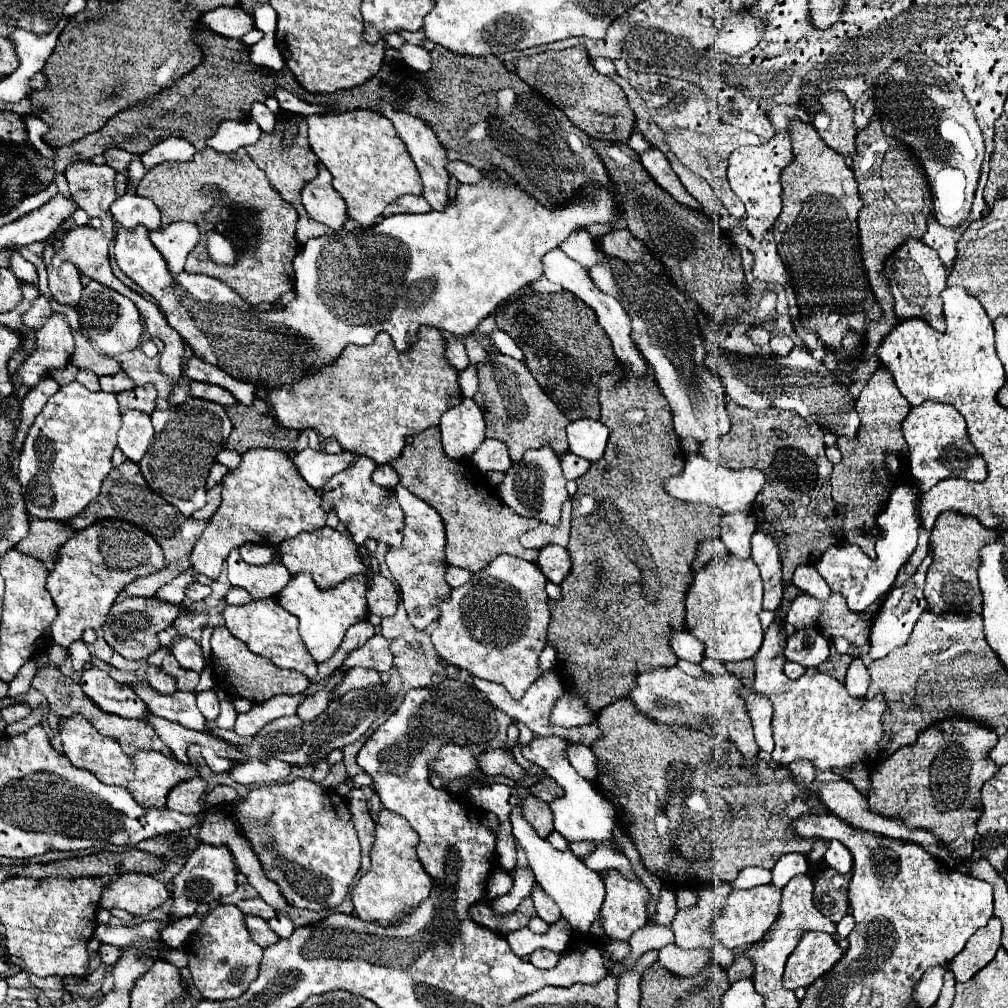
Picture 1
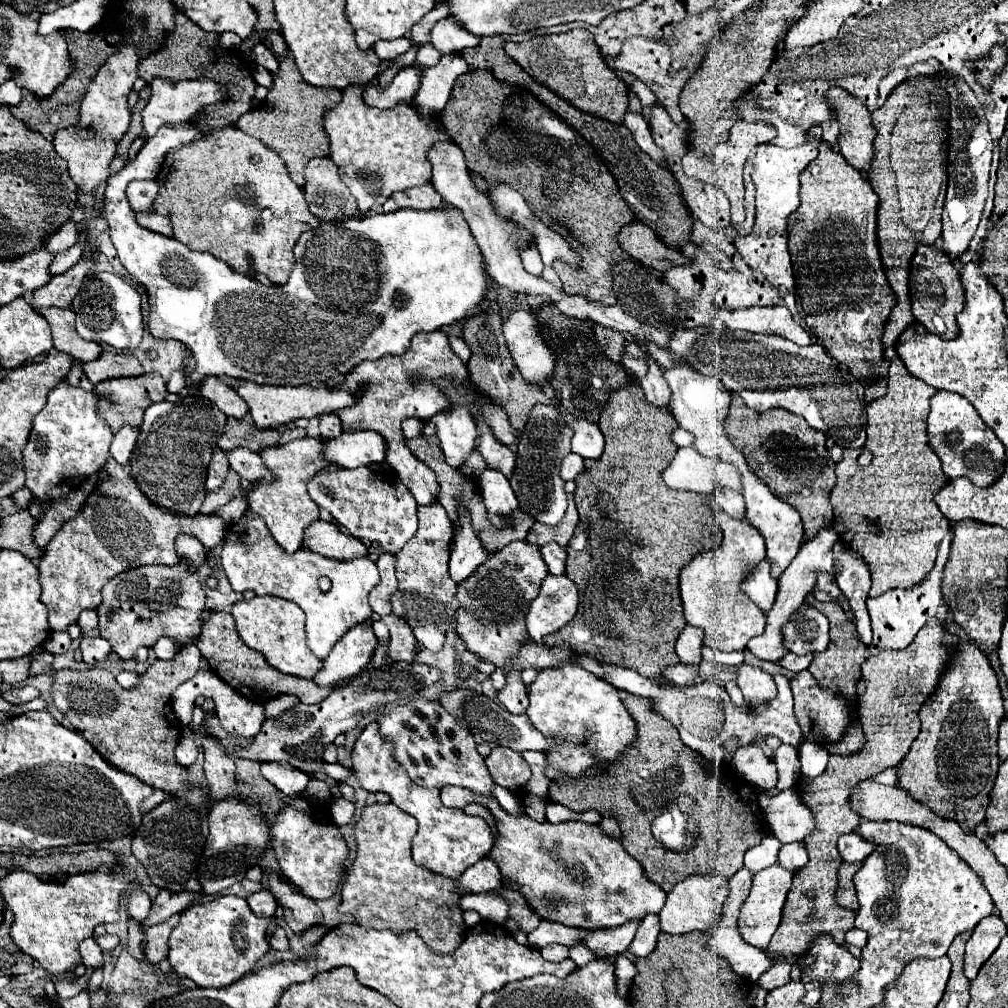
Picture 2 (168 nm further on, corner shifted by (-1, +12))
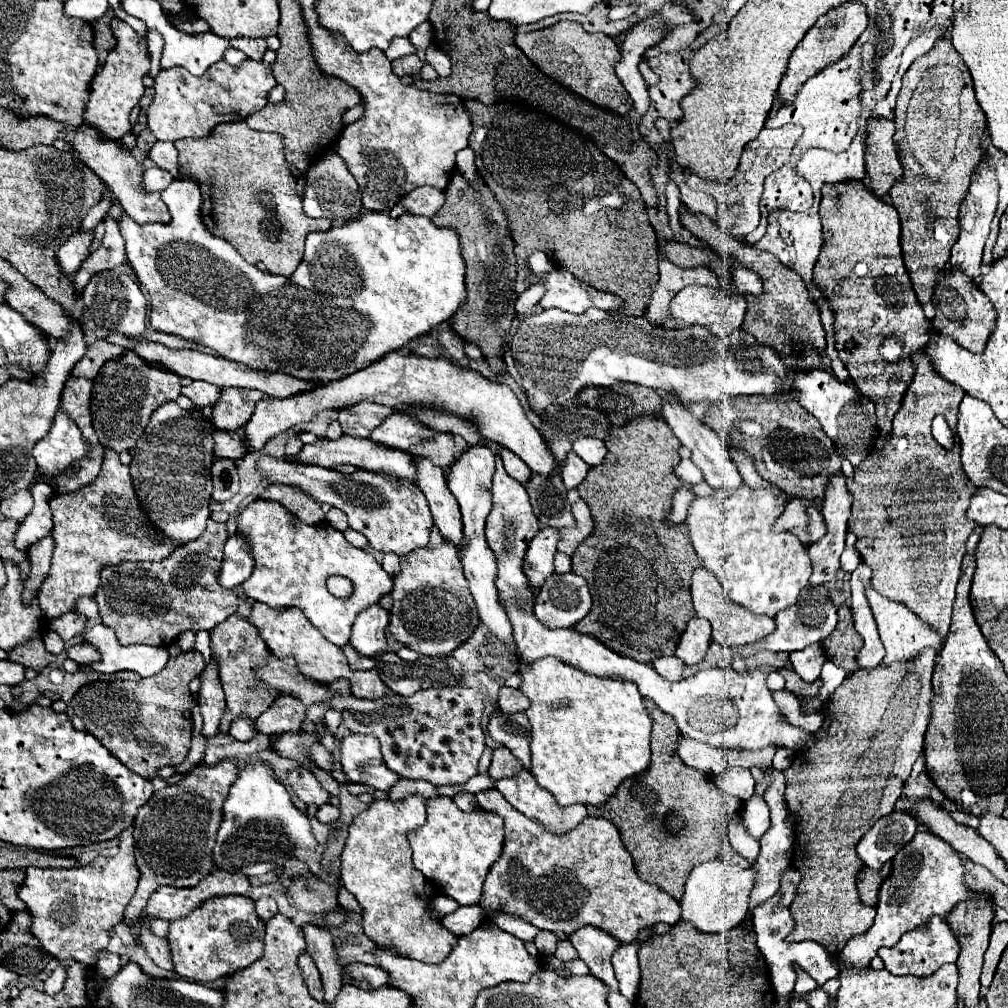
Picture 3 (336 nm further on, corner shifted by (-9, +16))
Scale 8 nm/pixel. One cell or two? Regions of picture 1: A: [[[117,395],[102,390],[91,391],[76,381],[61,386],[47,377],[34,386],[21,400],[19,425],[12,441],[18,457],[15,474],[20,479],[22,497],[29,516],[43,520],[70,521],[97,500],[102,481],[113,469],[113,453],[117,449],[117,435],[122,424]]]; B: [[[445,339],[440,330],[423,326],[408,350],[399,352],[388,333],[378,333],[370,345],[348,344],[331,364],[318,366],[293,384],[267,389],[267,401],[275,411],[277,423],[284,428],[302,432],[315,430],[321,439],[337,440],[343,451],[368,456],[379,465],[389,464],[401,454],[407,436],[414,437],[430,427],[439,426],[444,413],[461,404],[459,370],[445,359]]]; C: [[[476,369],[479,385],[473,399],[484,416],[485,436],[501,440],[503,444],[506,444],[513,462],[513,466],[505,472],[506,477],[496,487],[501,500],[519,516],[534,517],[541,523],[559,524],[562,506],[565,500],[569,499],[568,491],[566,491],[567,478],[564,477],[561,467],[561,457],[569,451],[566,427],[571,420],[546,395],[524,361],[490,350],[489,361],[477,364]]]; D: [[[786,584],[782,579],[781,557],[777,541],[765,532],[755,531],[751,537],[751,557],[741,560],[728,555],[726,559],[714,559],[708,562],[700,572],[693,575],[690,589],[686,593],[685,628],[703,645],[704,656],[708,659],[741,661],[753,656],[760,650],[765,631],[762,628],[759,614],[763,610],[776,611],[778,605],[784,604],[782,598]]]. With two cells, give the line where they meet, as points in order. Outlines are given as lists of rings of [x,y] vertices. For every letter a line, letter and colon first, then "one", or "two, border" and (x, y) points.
A: two, border (61, 386), (43, 405), (27, 429), (18, 454)
B: one
C: two, border (560, 457), (547, 444), (543, 444), (529, 449), (520, 459), (513, 463)
D: two, border (751, 557), (758, 569), (762, 582), (761, 606), (763, 608)

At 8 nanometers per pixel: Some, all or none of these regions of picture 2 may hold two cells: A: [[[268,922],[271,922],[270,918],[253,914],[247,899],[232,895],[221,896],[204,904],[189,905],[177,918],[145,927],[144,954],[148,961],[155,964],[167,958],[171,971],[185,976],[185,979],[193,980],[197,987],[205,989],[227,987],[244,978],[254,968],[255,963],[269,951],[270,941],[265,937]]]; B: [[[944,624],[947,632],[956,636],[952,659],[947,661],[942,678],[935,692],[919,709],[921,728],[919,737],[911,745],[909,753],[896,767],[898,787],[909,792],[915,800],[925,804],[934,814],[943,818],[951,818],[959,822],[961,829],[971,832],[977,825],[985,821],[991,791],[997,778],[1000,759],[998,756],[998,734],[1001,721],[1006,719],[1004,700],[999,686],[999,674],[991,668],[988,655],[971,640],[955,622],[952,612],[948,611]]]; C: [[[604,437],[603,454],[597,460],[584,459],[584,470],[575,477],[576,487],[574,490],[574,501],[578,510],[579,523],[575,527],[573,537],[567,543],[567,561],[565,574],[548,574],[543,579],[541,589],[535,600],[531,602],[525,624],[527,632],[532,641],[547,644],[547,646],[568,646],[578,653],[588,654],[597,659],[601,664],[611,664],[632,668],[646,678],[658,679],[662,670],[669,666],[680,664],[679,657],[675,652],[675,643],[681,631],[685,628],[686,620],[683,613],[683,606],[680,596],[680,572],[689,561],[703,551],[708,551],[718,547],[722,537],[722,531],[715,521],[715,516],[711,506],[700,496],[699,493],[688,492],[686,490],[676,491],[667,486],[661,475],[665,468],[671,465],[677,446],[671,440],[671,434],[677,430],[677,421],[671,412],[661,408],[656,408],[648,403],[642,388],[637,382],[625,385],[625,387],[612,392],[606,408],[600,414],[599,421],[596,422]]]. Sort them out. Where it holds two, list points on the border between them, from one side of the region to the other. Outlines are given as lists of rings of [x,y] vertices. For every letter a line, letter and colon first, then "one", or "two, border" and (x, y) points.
A: two, border (177, 918), (171, 928), (167, 941), (167, 957)
B: one
C: two, border (564, 574), (577, 588), (578, 606), (566, 624), (548, 633), (542, 642)

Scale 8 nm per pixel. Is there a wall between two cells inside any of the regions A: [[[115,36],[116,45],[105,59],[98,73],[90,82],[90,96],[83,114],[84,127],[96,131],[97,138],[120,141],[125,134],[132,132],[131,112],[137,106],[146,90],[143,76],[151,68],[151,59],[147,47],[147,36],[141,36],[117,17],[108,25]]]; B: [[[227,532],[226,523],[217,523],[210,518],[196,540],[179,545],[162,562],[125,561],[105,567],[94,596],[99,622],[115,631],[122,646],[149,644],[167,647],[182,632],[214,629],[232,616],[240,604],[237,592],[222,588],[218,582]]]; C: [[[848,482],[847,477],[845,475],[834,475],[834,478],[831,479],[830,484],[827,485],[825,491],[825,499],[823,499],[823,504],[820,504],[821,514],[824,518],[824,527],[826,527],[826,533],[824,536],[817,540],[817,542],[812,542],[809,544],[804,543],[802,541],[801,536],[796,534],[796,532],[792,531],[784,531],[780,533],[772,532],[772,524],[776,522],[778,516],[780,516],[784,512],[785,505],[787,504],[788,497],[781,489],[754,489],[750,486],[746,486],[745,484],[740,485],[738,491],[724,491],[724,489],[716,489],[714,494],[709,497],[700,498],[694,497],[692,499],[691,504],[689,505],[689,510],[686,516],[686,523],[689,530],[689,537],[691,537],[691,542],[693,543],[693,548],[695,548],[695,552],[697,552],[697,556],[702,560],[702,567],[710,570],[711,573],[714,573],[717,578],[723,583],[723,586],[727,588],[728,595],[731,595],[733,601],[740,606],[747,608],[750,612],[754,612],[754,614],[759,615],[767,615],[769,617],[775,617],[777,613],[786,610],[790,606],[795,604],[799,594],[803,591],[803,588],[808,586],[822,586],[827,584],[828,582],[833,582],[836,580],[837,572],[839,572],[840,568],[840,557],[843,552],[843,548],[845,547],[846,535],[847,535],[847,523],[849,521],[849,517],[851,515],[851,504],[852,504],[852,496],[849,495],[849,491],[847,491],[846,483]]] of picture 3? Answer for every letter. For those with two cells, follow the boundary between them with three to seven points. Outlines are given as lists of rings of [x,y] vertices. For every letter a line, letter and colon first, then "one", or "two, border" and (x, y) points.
A: one
B: one
C: two, border (808, 544), (806, 551), (811, 566), (808, 584)

